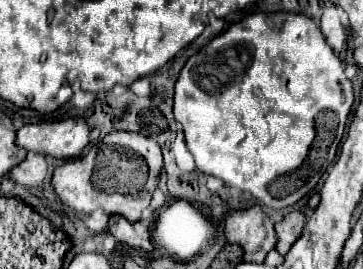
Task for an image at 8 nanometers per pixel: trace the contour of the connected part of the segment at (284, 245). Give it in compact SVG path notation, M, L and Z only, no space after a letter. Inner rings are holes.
M291 211L283 217L283 221L279 221L275 225L277 231L277 251L279 253L287 253L291 249L291 245L299 239L299 235L305 229L305 215L301 211Z

